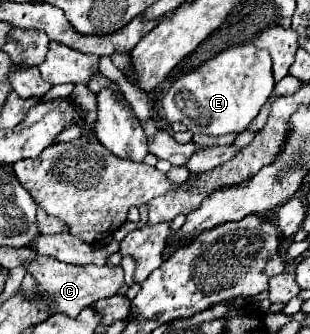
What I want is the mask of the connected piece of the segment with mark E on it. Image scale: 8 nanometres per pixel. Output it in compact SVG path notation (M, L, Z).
M246 43L230 47L194 71L184 73L164 95L162 109L168 123L178 121L184 123L192 133L220 137L226 133L242 133L260 113L272 89L274 77L270 53Z

